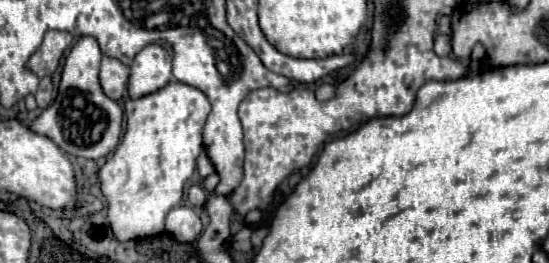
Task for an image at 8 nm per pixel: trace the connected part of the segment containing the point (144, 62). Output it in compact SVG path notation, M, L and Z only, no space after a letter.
M158 44L144 46L132 66L128 78L130 98L140 98L164 88L172 80L172 56Z

